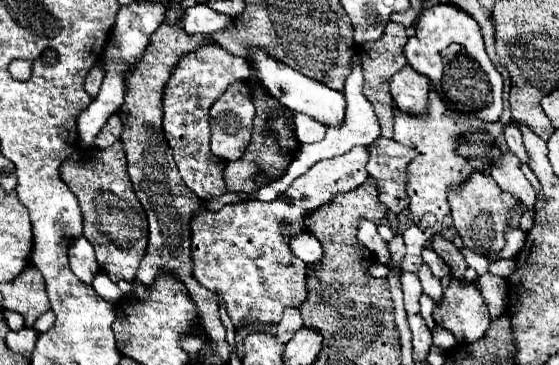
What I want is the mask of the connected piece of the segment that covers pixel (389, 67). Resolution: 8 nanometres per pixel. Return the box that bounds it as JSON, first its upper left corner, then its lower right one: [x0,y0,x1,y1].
[360,21,408,137]

